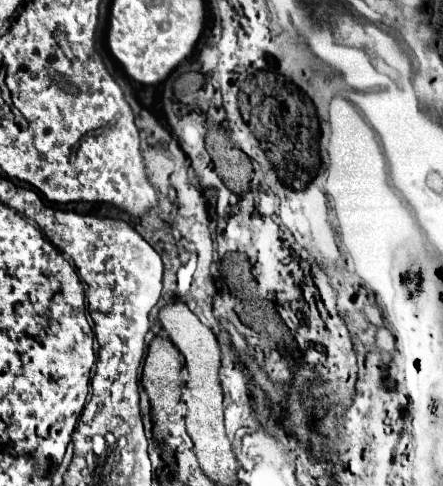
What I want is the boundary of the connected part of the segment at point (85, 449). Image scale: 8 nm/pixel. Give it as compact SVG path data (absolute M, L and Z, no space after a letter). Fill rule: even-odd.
M76 435L76 443L72 441L72 437L70 437L70 441L74 445L74 451L76 449L82 449L82 453L84 453L84 459L88 452L92 450L92 439L94 435Z

